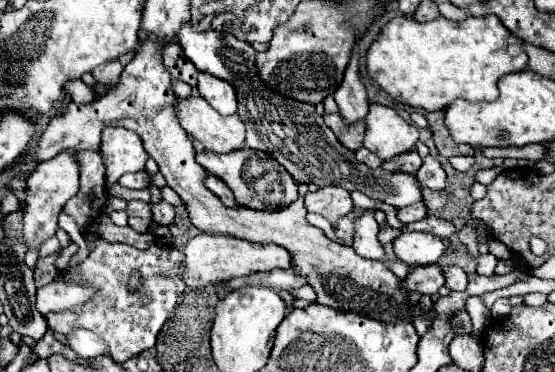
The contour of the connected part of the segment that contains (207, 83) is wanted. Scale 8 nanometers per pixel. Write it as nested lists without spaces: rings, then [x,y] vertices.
[[[199,73],[197,89],[201,97],[217,109],[221,115],[229,115],[237,111],[237,91],[229,81],[221,81],[219,77],[213,77],[211,73]]]

